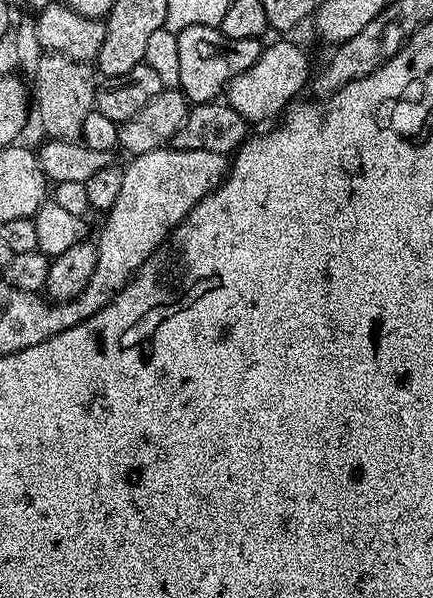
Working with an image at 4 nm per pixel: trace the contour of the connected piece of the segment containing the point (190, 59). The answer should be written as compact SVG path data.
M211 24L187 26L177 33L177 41L180 89L190 105L208 104L210 100L218 99L236 76L255 66L263 47L260 39L227 38L220 27Z

